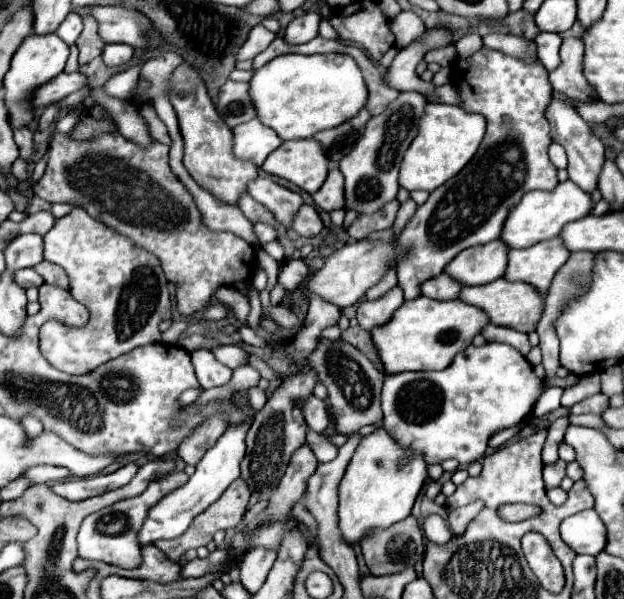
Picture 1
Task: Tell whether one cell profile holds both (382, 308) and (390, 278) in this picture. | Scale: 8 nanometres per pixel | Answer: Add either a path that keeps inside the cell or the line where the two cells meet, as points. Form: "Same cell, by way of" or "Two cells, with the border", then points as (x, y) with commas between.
Two cells, with the border (365, 299), (368, 299), (369, 301), (377, 300), (378, 298), (385, 296), (390, 290), (393, 290), (397, 285)

